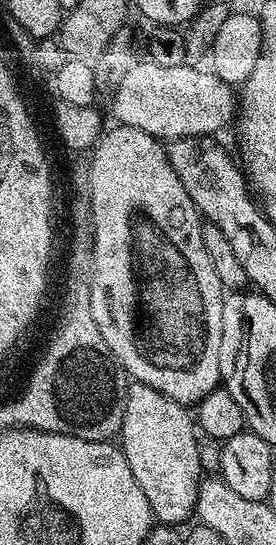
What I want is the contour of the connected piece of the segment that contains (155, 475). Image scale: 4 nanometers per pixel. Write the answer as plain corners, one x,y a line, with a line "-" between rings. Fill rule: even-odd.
141,382
128,385
119,442
130,471
149,500
151,513
163,524
178,524
196,511
202,481
201,458
194,422
184,405

